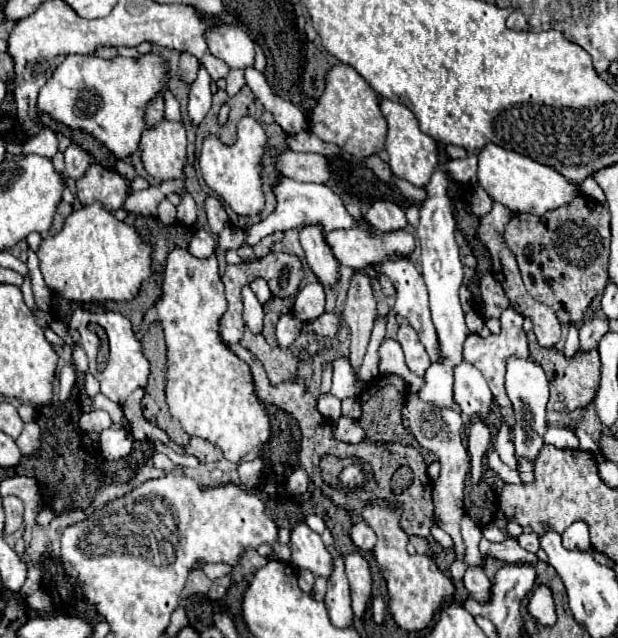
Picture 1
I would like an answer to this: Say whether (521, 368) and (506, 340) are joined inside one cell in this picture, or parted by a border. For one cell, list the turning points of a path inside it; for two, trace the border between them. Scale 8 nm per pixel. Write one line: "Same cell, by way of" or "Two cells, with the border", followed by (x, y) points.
Two cells, with the border (512, 407), (504, 384), (506, 362), (513, 357), (527, 358), (530, 356)

